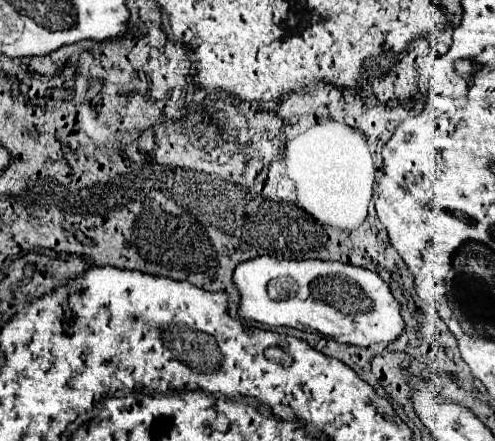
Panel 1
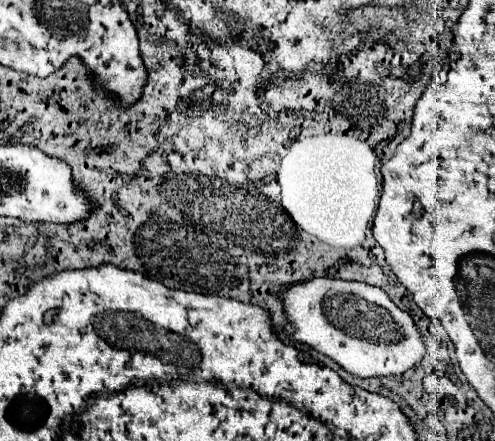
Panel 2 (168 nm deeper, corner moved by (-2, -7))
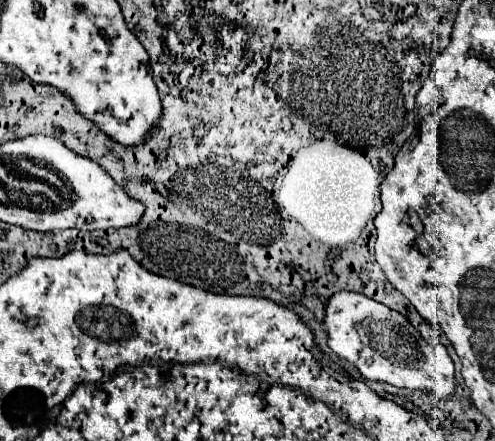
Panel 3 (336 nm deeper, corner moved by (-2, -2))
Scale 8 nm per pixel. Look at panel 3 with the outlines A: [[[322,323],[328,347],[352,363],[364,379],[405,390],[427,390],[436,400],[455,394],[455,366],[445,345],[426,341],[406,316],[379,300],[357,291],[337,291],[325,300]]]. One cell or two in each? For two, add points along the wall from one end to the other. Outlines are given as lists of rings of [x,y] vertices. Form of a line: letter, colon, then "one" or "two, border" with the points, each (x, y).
A: one

